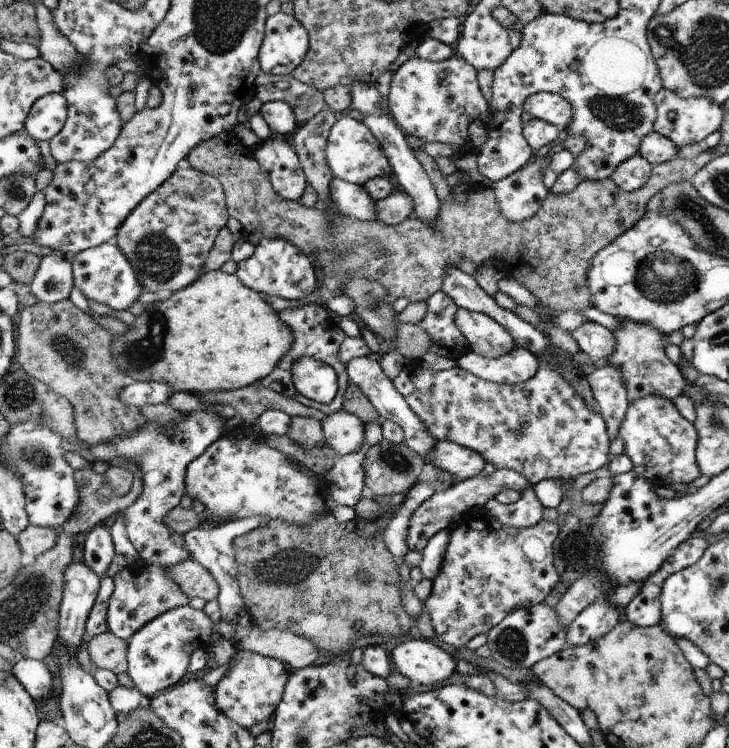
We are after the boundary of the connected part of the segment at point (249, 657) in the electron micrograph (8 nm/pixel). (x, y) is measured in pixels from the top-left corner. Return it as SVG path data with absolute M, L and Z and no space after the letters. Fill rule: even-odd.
M238 646L238 650L229 660L226 674L213 688L214 706L228 720L249 730L251 726L262 720L271 720L291 674L291 666L288 663Z

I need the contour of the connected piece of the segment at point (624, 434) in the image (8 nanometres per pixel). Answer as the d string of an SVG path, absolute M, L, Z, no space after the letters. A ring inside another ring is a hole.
M648 395L634 402L629 403L626 416L619 428L619 436L625 444L624 453L632 461L633 469L640 475L642 468L660 470L658 474L666 478L665 486L671 486L674 482L692 484L696 478L701 476L695 459L695 448L698 442L698 435L694 425L683 418L670 399Z

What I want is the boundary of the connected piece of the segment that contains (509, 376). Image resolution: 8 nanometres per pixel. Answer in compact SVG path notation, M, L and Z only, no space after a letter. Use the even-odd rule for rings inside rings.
M514 347L505 355L493 359L466 352L456 360L457 366L478 376L478 378L500 384L526 382L538 370L539 360L535 354L522 347Z

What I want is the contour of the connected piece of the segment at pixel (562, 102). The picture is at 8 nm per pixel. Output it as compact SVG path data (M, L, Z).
M546 91L530 95L523 104L523 111L534 119L545 120L560 129L575 122L572 105L560 95Z

